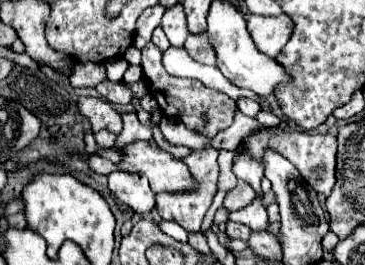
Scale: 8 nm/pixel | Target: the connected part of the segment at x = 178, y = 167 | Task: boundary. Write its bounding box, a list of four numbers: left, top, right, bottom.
[90,129,194,193]

